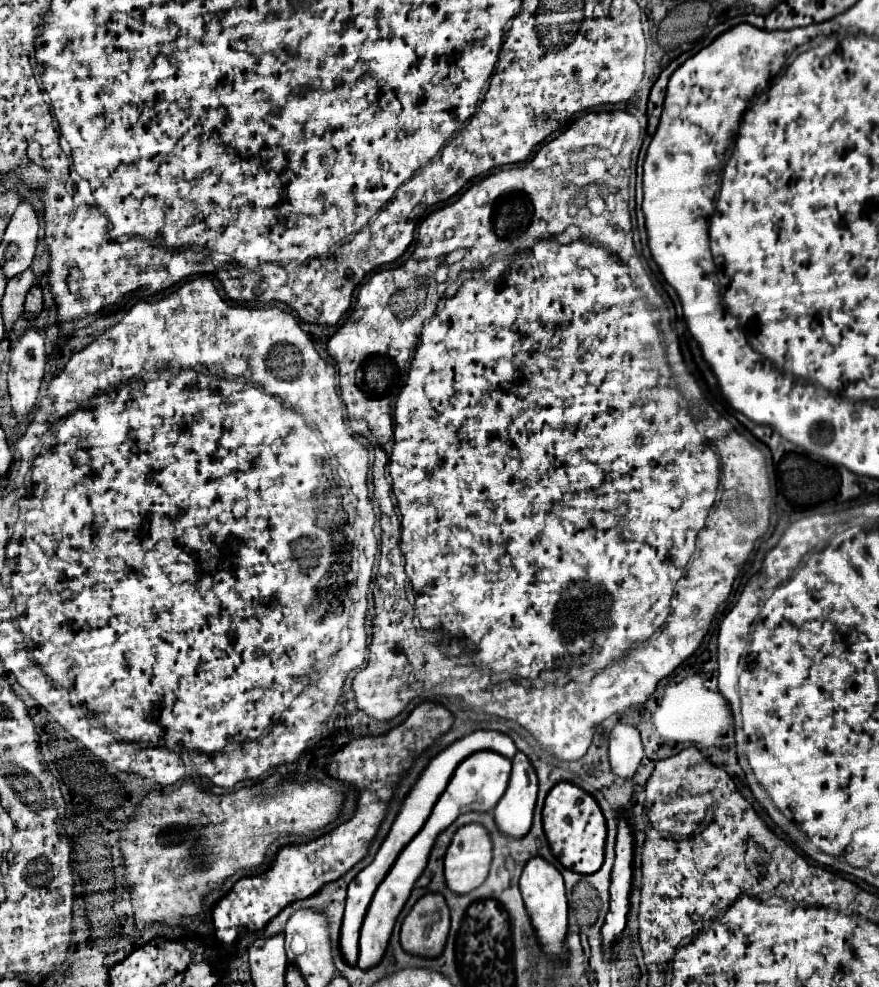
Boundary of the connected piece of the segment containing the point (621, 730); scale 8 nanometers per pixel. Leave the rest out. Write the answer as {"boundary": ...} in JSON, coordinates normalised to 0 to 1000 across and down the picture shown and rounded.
{"boundary":[[[704,732],[693,748],[693,774],[700,786],[718,790],[732,768],[732,754],[727,740]]]}

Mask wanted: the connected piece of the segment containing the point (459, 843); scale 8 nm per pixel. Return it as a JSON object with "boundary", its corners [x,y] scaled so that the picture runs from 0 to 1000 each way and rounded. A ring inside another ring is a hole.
{"boundary":[[[547,835],[522,839],[506,865],[506,894],[518,906],[534,906],[554,890],[559,875],[556,845]]]}

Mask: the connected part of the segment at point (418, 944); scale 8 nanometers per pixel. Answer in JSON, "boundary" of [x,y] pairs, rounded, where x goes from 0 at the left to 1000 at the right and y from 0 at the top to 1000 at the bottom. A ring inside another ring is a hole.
{"boundary":[[[484,906],[456,938],[456,958],[463,967],[497,971],[511,946],[511,920],[499,906]]]}

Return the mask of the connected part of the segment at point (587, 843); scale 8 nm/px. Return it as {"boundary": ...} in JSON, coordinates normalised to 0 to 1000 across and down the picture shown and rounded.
{"boundary":[[[636,792],[620,809],[618,817],[618,841],[625,851],[629,867],[645,879],[656,886],[675,886],[684,879],[688,869],[688,849],[691,837],[679,817],[677,809],[647,792]]]}

